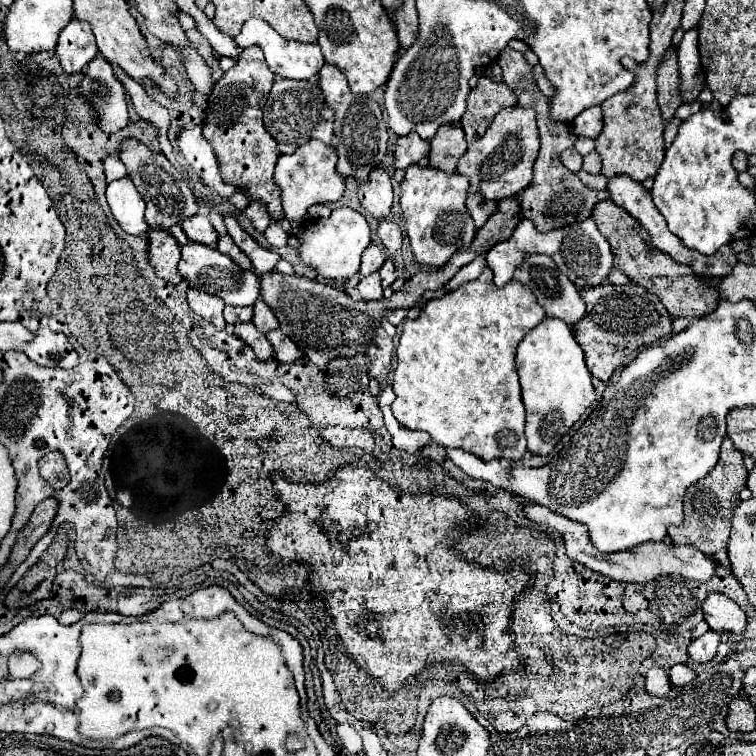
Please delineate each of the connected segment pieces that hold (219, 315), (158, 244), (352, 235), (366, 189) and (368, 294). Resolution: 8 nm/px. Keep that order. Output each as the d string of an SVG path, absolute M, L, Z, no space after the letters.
M191 287L187 291L187 299L189 299L189 307L197 315L211 321L217 329L225 329L225 319L223 319L225 303L217 295L209 295L209 293L203 293L203 291L197 291Z
M149 231L149 261L157 269L157 273L177 285L183 281L177 265L181 261L181 247L167 231Z
M349 207L335 209L327 219L315 219L305 223L305 231L299 235L303 239L299 253L301 261L313 267L317 273L321 273L327 279L333 279L337 283L343 283L345 279L353 277L359 271L361 253L371 243L369 239L369 223L365 217Z
M375 167L369 173L369 179L359 183L357 189L363 209L367 209L375 219L385 219L393 203L393 185L387 171Z
M379 273L361 277L361 281L359 281L359 285L357 285L357 291L359 291L359 295L361 295L365 301L377 301L377 299L381 299L381 297L383 297L383 287L381 287L381 277L379 277Z

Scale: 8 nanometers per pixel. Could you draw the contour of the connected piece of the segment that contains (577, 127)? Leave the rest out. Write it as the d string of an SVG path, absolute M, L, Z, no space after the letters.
M599 105L589 107L581 115L577 115L577 119L573 121L573 133L591 137L591 139L595 139L601 133L601 127L603 127L603 113Z

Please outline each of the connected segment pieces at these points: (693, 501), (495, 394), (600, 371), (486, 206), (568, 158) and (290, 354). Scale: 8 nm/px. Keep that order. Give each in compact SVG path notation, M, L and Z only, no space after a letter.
M725 437L721 445L719 463L705 475L701 481L693 483L685 491L683 507L685 507L685 521L677 527L669 527L669 537L673 545L681 545L681 539L729 539L731 531L731 515L733 509L739 505L739 491L745 489L747 483L747 469L743 465L743 455L733 447L733 443Z
M489 267L483 269L483 273L475 279L469 281L465 285L461 285L455 291L449 291L447 295L443 295L441 299L431 299L423 305L421 313L417 319L407 319L401 327L401 337L399 337L399 347L397 347L397 367L393 371L393 391L395 391L395 401L391 405L391 411L395 415L395 419L407 427L407 429L419 429L431 435L431 439L435 443L439 443L441 447L451 447L451 449L463 449L467 453L477 455L483 461L491 461L491 459L509 459L509 461L519 461L525 451L527 451L527 441L525 441L525 407L521 401L521 387L519 387L519 379L517 379L517 367L515 367L515 349L521 343L521 339L537 325L545 319L545 311L543 307L537 303L533 291L529 291L529 287L525 287L519 281L511 281L505 287L495 287L493 283L493 271Z
M635 283L589 287L581 291L581 297L587 303L587 315L581 319L575 337L585 351L591 375L605 383L611 379L617 367L627 363L635 349L645 347L643 343L653 343L661 337L669 337L673 331L673 317L659 301L659 297Z
M469 195L467 209L469 209L477 229L481 229L485 225L485 221L489 219L489 215L495 211L495 203L485 203L485 199L481 199L481 195Z
M571 147L571 149L565 149L565 151L561 153L561 163L563 163L569 171L577 173L577 171L581 169L581 165L583 165L583 159L581 159L581 155Z
M279 329L269 331L267 339L273 345L273 353L275 353L277 361L281 361L281 363L293 363L293 361L297 361L301 357L299 347L283 331L279 331Z

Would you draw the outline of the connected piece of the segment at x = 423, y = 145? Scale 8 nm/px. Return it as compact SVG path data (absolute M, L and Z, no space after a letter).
M409 133L405 137L399 137L397 141L395 167L405 169L413 163L419 163L427 155L429 155L429 141L423 141L421 137L417 137L417 133Z

